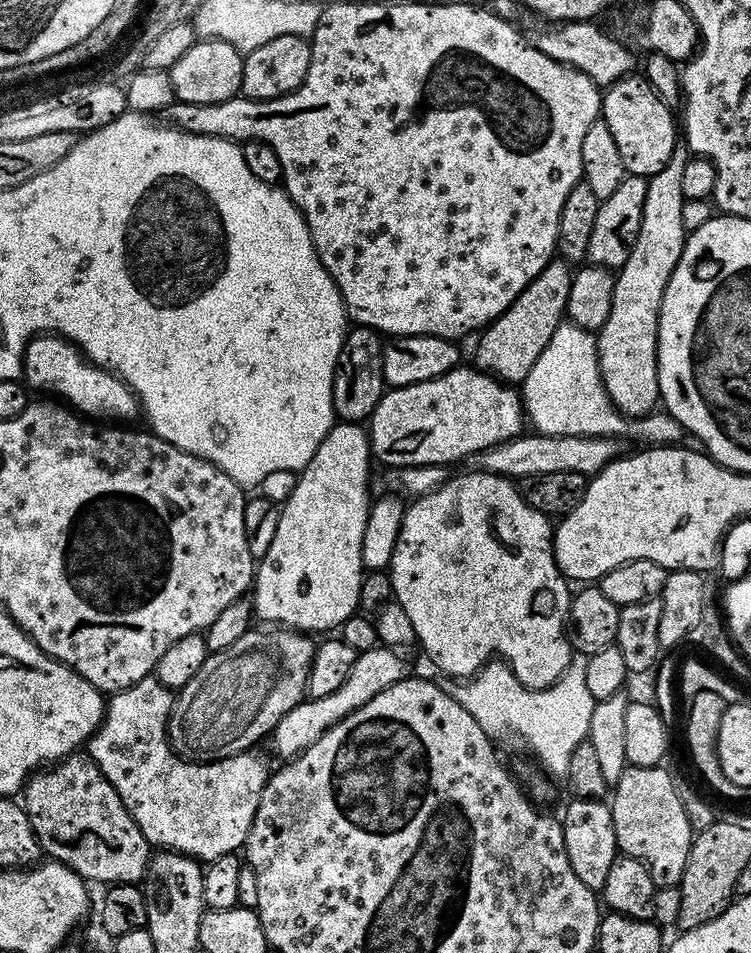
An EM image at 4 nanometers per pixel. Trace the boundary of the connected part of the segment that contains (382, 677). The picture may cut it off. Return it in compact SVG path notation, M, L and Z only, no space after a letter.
M377 646L359 653L354 666L350 668L350 674L346 674L346 682L342 682L342 686L338 686L338 690L334 690L334 694L326 694L326 698L317 700L305 699L298 706L294 706L294 710L290 710L290 714L286 714L280 719L278 726L270 734L273 750L278 755L284 756L280 758L300 755L337 720L358 710L358 706L366 706L366 702L370 702L370 698L374 698L374 694L386 690L386 686L394 686L394 682L405 679L409 675L410 669L408 669L407 662L396 652L399 651L392 646Z

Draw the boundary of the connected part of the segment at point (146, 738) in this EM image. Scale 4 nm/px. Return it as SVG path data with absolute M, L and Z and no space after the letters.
M155 675L147 676L126 690L111 693L106 700L104 719L88 741L86 752L101 768L110 786L114 786L118 798L122 798L130 818L134 818L149 845L163 846L201 862L211 862L239 853L250 834L254 814L258 814L258 802L262 798L270 768L252 750L207 762L181 758L168 743L168 715L172 712L173 699L173 689L157 680Z

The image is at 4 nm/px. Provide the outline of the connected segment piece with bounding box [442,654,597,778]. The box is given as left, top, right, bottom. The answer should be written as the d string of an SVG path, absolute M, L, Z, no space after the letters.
M573 655L572 664L561 674L560 681L548 688L525 688L511 668L499 658L489 660L475 676L463 682L456 678L445 679L442 687L489 736L499 737L499 732L507 728L517 732L524 739L525 746L540 759L541 766L549 772L547 775L563 778L570 766L574 746L588 739L590 714L594 714L597 702L586 687L587 661L586 656Z

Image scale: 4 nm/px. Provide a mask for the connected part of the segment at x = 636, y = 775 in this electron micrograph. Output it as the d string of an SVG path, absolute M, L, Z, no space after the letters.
M629 766L625 768L622 778L618 778L611 796L610 807L614 818L617 849L625 856L638 858L638 862L642 862L642 866L646 866L646 870L650 870L650 878L654 878L657 888L677 887L682 874L686 870L694 829L692 823L686 818L682 798L678 798L674 776L671 776L664 769L664 766L654 768L634 768Z

